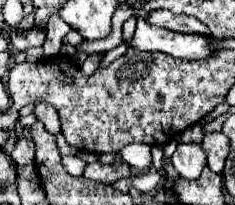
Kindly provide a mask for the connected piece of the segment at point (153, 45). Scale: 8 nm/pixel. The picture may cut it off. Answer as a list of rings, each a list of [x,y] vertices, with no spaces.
[[[138,18],[136,32],[128,46],[142,50],[142,52],[164,52],[176,58],[186,60],[204,60],[212,56],[208,36],[196,36],[196,34],[178,34],[168,32],[166,28],[156,28],[154,24],[148,24],[146,20]]]

